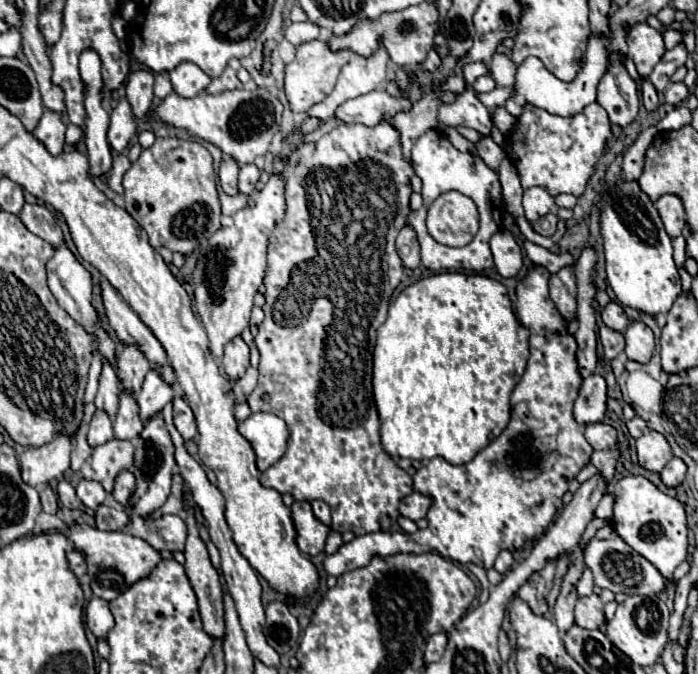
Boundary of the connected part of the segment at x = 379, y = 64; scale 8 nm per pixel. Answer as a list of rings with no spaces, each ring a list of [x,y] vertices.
[[[377,47],[371,57],[351,53],[349,63],[345,63],[339,73],[333,93],[319,105],[313,105],[307,115],[315,115],[321,121],[331,119],[331,113],[335,113],[335,109],[347,99],[355,99],[359,95],[379,89],[387,77],[387,67],[389,55],[383,47]]]

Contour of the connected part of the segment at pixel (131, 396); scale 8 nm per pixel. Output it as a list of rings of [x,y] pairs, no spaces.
[[[119,389],[119,411],[113,421],[115,437],[135,439],[139,437],[139,429],[143,429],[143,423],[139,419],[139,407],[135,401],[135,393],[129,389]]]

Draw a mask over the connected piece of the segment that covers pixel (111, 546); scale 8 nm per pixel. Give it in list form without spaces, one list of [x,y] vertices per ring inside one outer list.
[[[71,525],[69,531],[65,533],[77,549],[83,549],[91,577],[91,589],[97,597],[105,601],[113,601],[119,593],[127,591],[135,581],[147,577],[151,569],[155,569],[157,563],[161,561],[159,551],[155,551],[147,541],[133,537],[129,533],[99,531],[97,527],[89,527],[89,525]]]

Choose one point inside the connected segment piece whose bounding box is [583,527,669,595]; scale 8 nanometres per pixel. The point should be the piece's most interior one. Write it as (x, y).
(615, 566)

